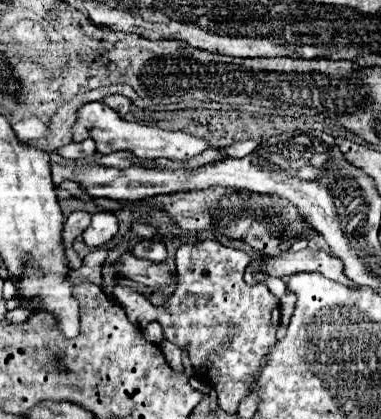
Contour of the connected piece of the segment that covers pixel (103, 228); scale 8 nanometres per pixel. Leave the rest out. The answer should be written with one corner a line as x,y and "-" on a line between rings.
96,212
92,224
84,230
84,242
92,248
98,248
114,238
118,232
118,218
112,212

